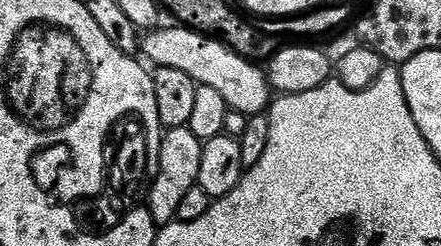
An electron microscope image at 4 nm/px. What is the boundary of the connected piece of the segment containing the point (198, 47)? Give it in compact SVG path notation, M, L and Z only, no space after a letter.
M170 25L146 31L142 35L141 54L152 67L177 68L188 76L193 76L199 86L214 88L225 99L227 107L248 116L264 113L272 105L271 82L262 65L242 58L217 38L208 38L205 34L188 30L186 26Z

